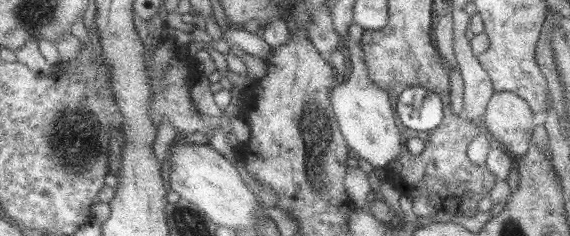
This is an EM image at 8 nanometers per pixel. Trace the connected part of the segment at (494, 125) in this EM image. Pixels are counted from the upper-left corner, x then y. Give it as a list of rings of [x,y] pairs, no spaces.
[[[494,91],[487,102],[480,126],[508,154],[522,156],[530,147],[533,113],[527,102],[518,95]]]

